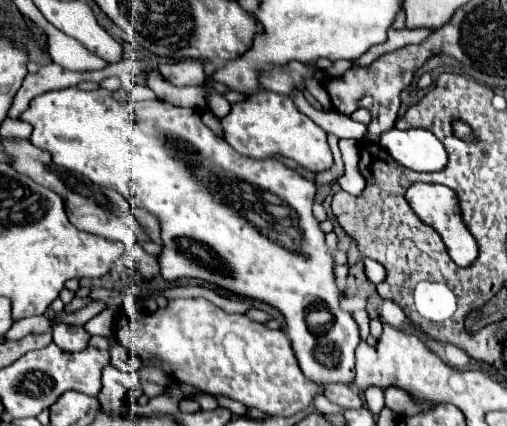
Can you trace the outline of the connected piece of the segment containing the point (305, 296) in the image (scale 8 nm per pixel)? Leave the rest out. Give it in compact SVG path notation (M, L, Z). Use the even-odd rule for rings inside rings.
M77 87L71 89L61 89L61 91L51 91L51 93L43 93L39 95L35 101L31 101L31 107L21 115L25 121L29 121L33 125L33 133L31 133L31 143L43 151L49 151L53 155L53 161L59 163L61 167L71 167L73 171L79 171L83 175L87 175L93 183L99 183L103 187L115 189L117 193L121 193L133 207L141 207L145 211L149 211L151 215L155 215L161 223L161 253L157 255L159 265L161 265L161 275L165 281L177 281L177 279L185 279L185 277L193 277L193 279L201 279L207 283L213 283L221 289L227 289L235 295L241 297L249 297L261 303L271 305L273 309L277 309L279 313L283 313L285 317L285 333L291 341L295 359L303 371L303 375L319 385L329 385L329 383L353 383L355 377L355 349L361 343L359 337L359 325L355 323L355 319L351 317L351 313L341 309L341 299L343 299L343 291L339 289L337 281L335 281L335 273L333 273L333 253L325 243L325 233L319 225L319 221L313 215L313 201L315 201L315 193L317 193L317 185L309 179L305 179L303 175L299 175L297 171L285 167L283 163L269 159L251 159L247 155L237 153L225 139L217 137L199 117L199 113L195 113L193 109L183 109L183 107L173 107L171 103L165 101L131 101L127 99L127 93L123 89L119 91L105 91L105 89L95 89L95 91L79 91ZM313 311L329 311L331 313L331 323L327 327L321 329L311 329L307 323L309 313Z

